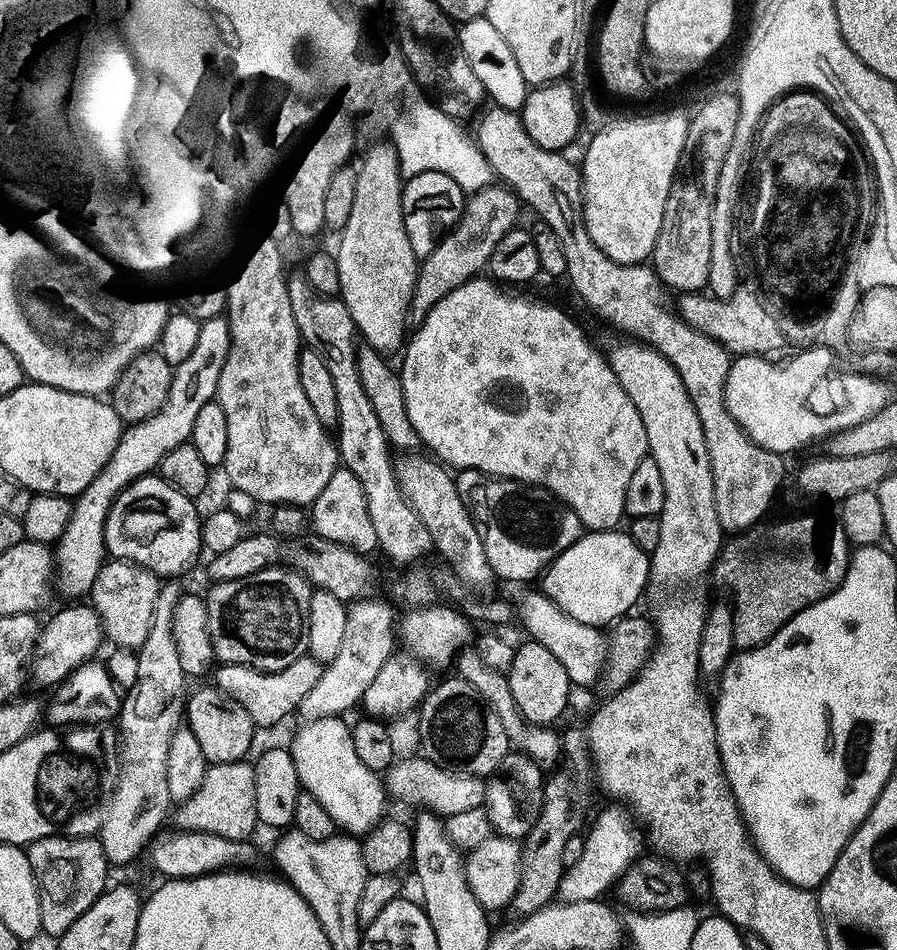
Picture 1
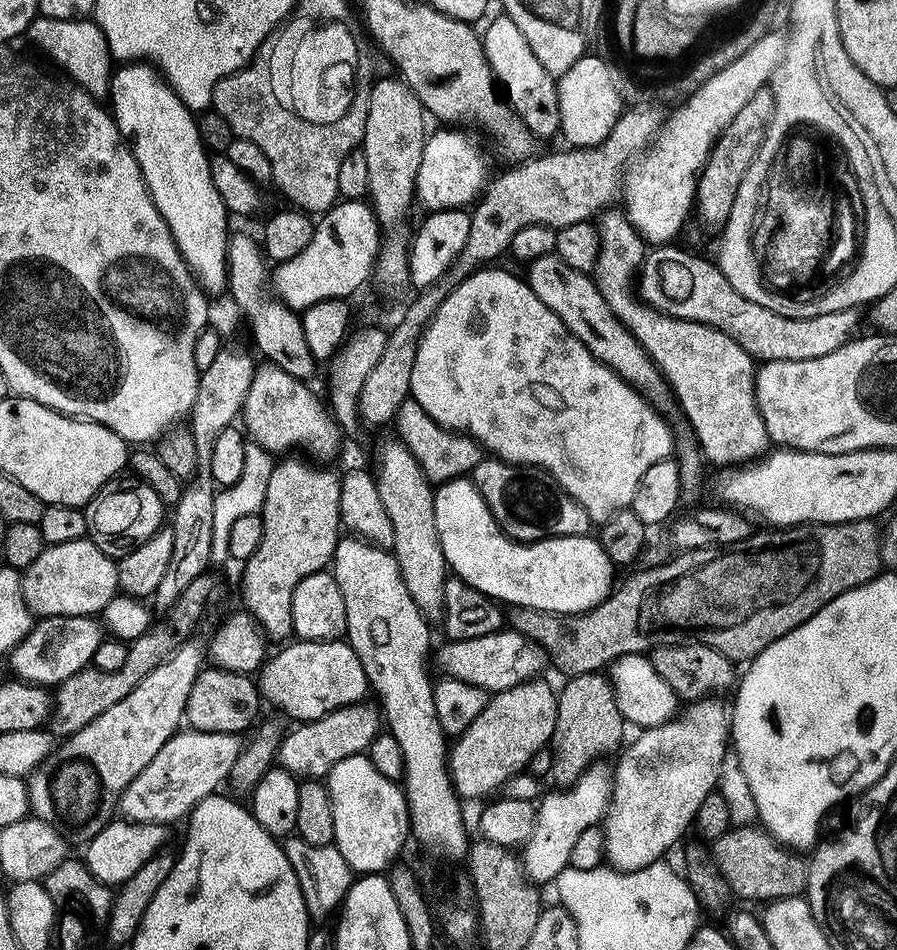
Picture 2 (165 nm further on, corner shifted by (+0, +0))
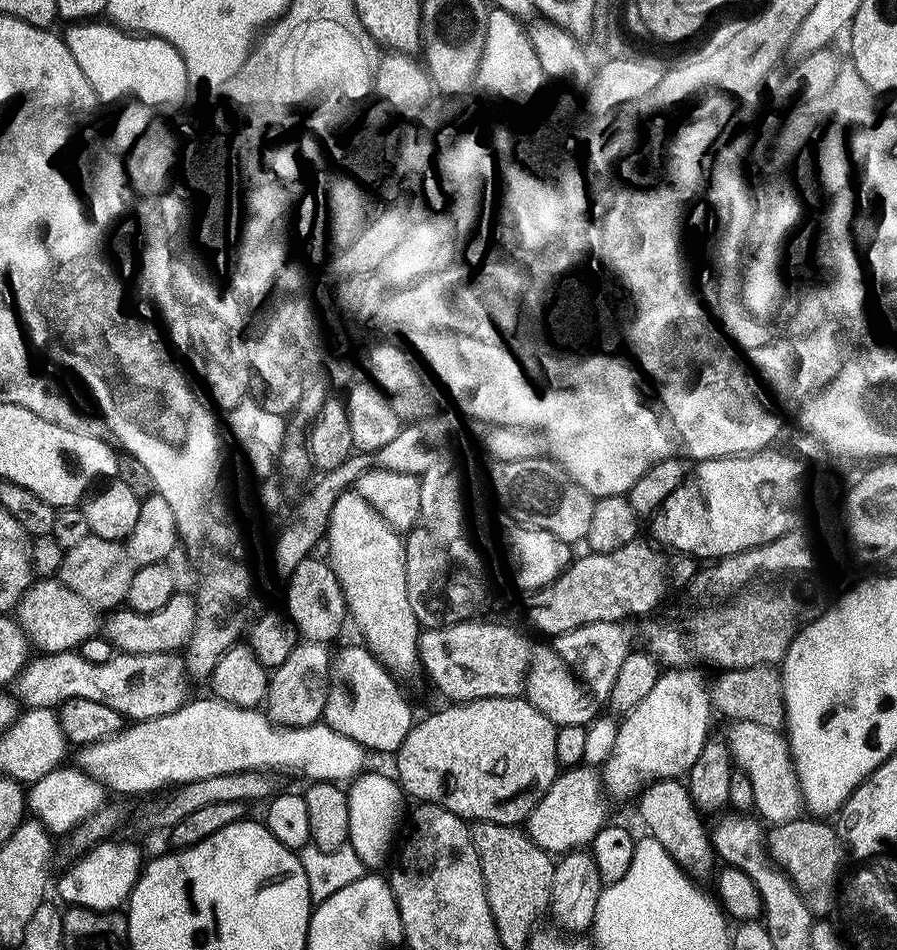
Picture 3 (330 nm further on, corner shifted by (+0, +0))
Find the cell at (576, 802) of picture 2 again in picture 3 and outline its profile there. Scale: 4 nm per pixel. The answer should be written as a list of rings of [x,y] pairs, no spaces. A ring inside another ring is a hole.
[[[690,668],[661,671],[654,690],[619,721],[617,734],[610,740],[612,753],[602,771],[602,788],[607,795],[628,796],[637,791],[639,780],[680,778],[693,766],[709,737],[708,723],[714,717],[706,680],[704,684],[700,674]]]

